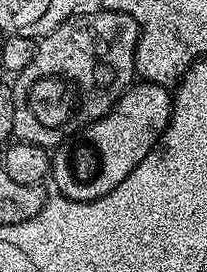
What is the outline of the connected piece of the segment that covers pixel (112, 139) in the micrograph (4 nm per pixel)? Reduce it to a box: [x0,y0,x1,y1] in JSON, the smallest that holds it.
[50,83,172,200]

